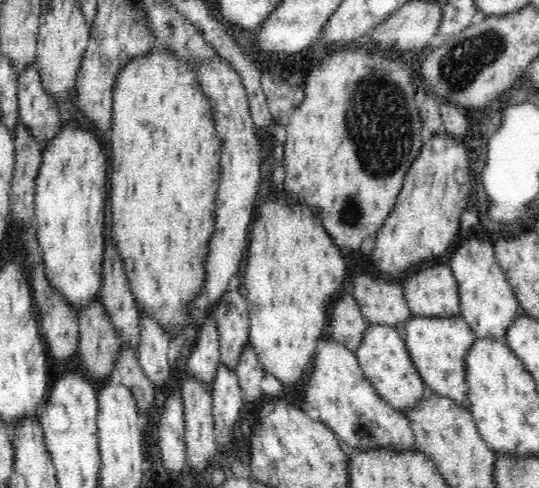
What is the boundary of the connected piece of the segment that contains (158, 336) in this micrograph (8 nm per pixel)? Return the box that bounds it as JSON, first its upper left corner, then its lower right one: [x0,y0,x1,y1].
[138,311,171,387]

